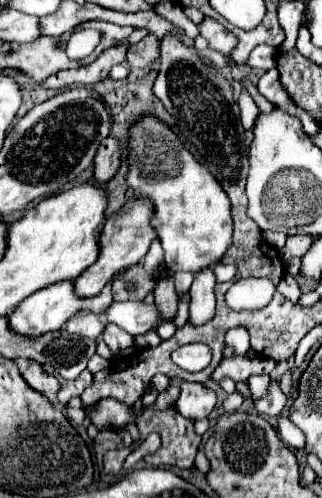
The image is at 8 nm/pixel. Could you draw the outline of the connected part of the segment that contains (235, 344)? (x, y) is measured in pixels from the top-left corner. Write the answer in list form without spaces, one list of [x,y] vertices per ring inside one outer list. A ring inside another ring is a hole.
[[[234,328],[226,334],[226,344],[234,350],[236,356],[244,356],[250,348],[248,344],[248,332],[244,328]]]

